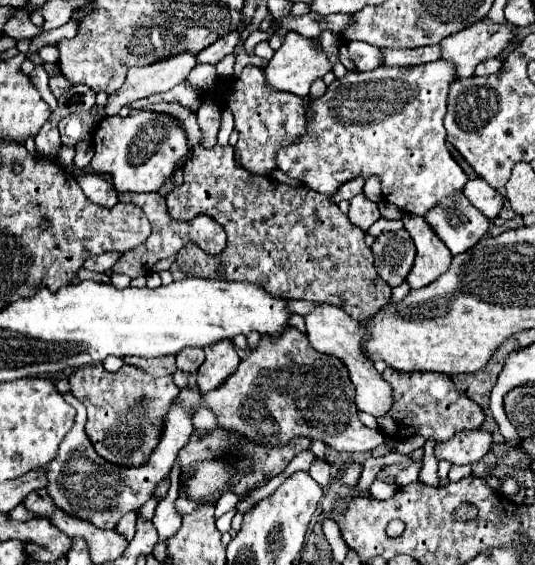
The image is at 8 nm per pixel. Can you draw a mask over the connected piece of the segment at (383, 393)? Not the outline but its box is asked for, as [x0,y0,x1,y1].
[304,305,394,417]

